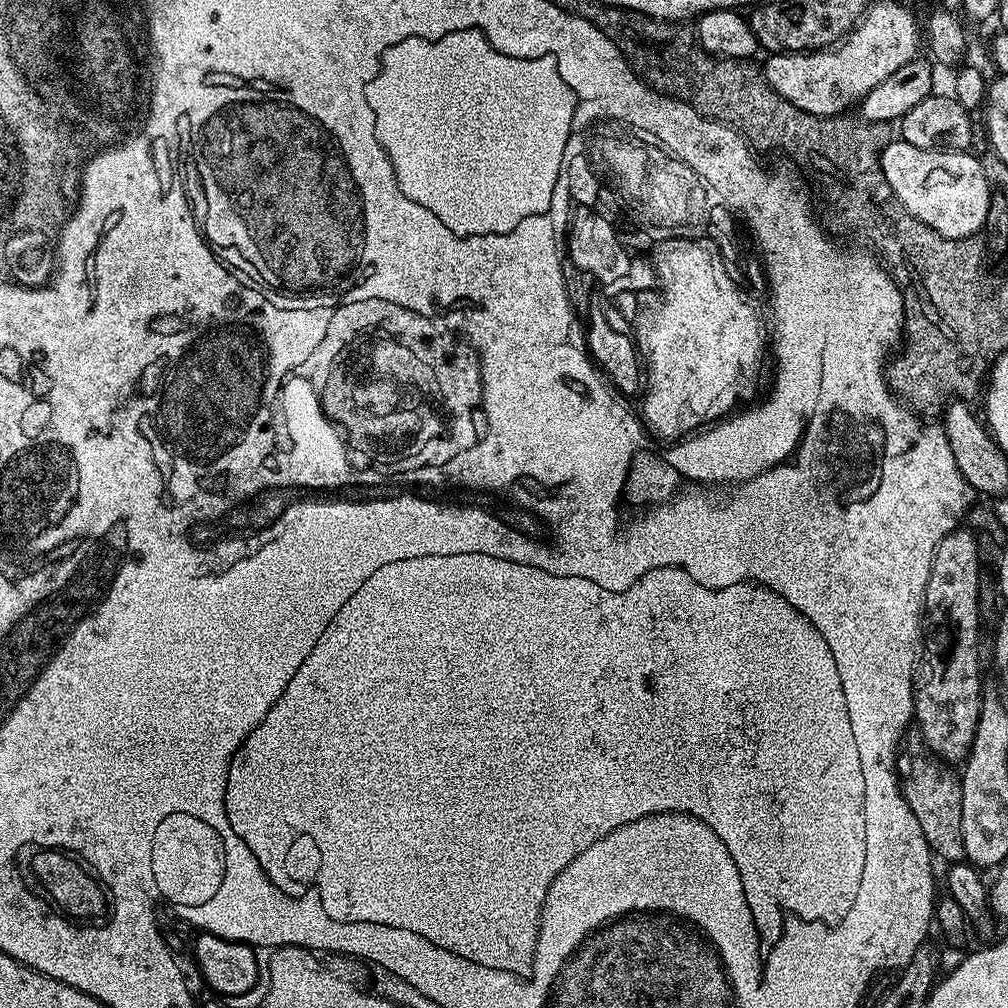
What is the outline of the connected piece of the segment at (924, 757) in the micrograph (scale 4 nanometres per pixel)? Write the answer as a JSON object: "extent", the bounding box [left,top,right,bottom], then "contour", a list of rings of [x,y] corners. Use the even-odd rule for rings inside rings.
{"extent":[898,730,965,862],"contour":[[[912,730],[907,733],[906,747],[898,756],[900,791],[904,793],[910,810],[914,810],[918,826],[922,826],[922,834],[926,834],[926,842],[933,857],[940,859],[941,856],[945,862],[955,862],[965,859],[962,838],[963,786],[961,777],[948,768],[951,767],[947,763],[930,755],[919,731]]]}

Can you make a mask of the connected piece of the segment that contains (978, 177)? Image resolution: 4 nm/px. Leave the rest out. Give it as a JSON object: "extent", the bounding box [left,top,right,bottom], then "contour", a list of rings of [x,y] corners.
{"extent":[880,138,994,240],"contour":[[[896,138],[880,152],[882,174],[898,202],[946,238],[961,240],[977,235],[988,223],[988,211],[994,199],[993,189],[983,172],[981,157],[968,150],[941,152],[910,146]]]}

